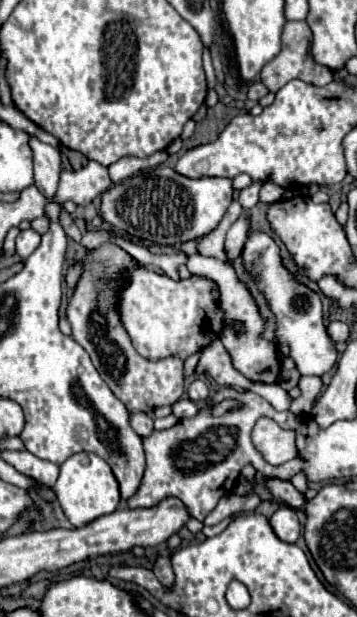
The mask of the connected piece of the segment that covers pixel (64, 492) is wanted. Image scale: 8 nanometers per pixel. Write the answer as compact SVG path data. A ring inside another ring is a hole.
M78 452L72 454L62 466L60 466L60 474L58 480L52 488L58 496L58 502L66 514L66 518L76 526L86 526L88 522L106 516L110 512L114 512L120 504L120 490L118 490L118 482L110 470L110 466L106 464L106 460L102 460L100 456L92 454L92 452Z

